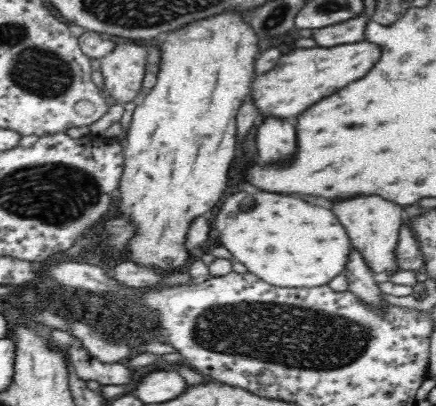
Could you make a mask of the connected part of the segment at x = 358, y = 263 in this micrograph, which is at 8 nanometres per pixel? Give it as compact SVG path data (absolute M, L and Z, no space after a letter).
M355 250L349 254L345 274L349 282L349 292L370 306L385 306L386 302L381 300L381 291L377 287L378 279L367 267L361 254L357 254Z

